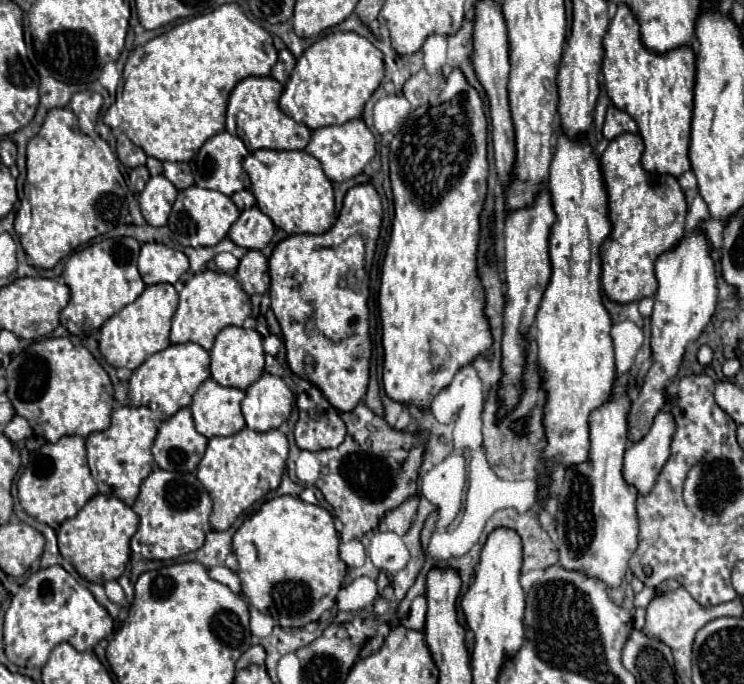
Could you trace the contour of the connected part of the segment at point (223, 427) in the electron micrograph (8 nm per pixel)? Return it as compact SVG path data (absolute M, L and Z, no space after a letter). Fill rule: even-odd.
M206 379L192 401L192 417L196 431L204 437L234 435L244 429L244 417L240 413L240 401L244 399L242 389L222 387L212 379Z

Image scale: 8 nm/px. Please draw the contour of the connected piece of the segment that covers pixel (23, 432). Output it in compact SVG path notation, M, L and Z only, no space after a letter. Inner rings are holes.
M14 415L14 419L4 425L4 435L10 439L10 441L22 441L22 439L28 439L32 435L32 429L28 425L28 421L20 415Z

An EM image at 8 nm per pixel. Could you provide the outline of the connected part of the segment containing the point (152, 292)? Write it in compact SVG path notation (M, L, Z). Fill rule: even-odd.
M158 283L144 289L144 293L120 313L110 317L102 329L98 347L102 357L112 367L138 369L152 353L158 353L170 345L170 321L178 307L178 293L170 283Z

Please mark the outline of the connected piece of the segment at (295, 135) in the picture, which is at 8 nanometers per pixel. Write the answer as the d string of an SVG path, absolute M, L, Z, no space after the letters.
M246 77L230 93L226 110L226 131L240 137L250 151L256 149L304 149L310 141L310 129L284 115L278 107L284 87L272 77Z

